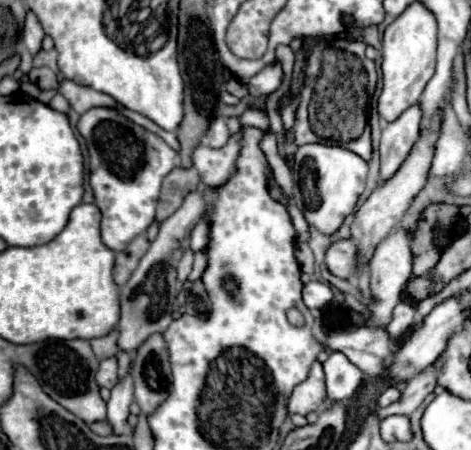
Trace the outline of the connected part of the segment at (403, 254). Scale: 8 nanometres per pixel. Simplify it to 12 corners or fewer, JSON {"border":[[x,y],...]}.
{"border":[[405,228],[379,242],[371,258],[367,326],[387,326],[411,278]]}

